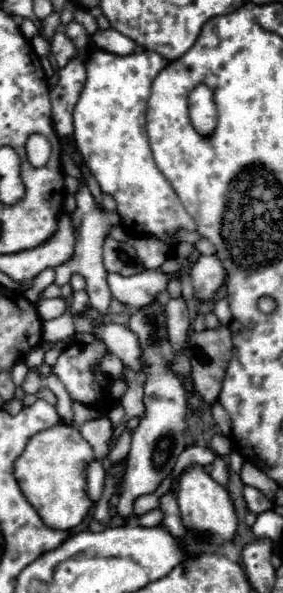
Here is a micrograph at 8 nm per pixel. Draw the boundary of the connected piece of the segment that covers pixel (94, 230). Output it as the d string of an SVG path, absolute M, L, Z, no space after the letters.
M80 178L80 182L78 182L78 192L74 194L74 198L76 198L76 210L70 214L70 218L72 218L72 228L74 228L74 238L76 238L74 254L72 254L70 260L62 262L62 264L56 268L56 282L58 282L58 286L64 286L64 284L70 282L72 272L82 274L82 276L86 278L86 284L88 284L88 286L86 286L86 292L88 292L88 296L90 296L90 308L104 316L104 314L108 314L108 310L110 310L112 294L110 294L108 284L106 284L106 274L108 274L108 272L104 270L104 264L102 264L102 242L104 242L106 234L108 234L108 228L110 228L112 224L118 224L118 222L120 222L120 216L118 216L118 214L112 214L112 212L102 212L102 210L96 206L96 202L94 202L94 198L92 198L92 194L90 194L88 184L86 184L84 178Z

